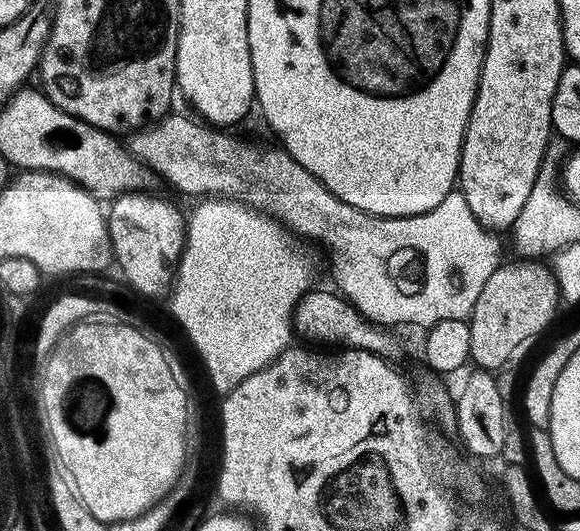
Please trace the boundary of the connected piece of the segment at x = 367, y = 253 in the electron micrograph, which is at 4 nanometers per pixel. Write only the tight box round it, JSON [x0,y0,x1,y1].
[128,112,503,328]

